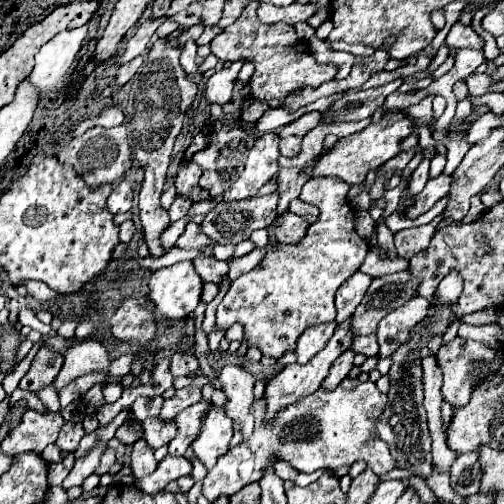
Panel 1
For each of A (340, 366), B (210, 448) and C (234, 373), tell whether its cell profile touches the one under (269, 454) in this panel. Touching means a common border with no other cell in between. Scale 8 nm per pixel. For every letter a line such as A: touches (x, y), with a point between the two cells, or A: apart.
A: touches (336, 387)
B: touches (219, 457)
C: touches (253, 420)

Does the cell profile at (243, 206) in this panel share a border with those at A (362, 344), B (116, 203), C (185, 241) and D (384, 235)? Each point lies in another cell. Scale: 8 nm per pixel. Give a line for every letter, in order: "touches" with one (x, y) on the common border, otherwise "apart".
A: apart
B: apart
C: touches (206, 235)
D: apart

